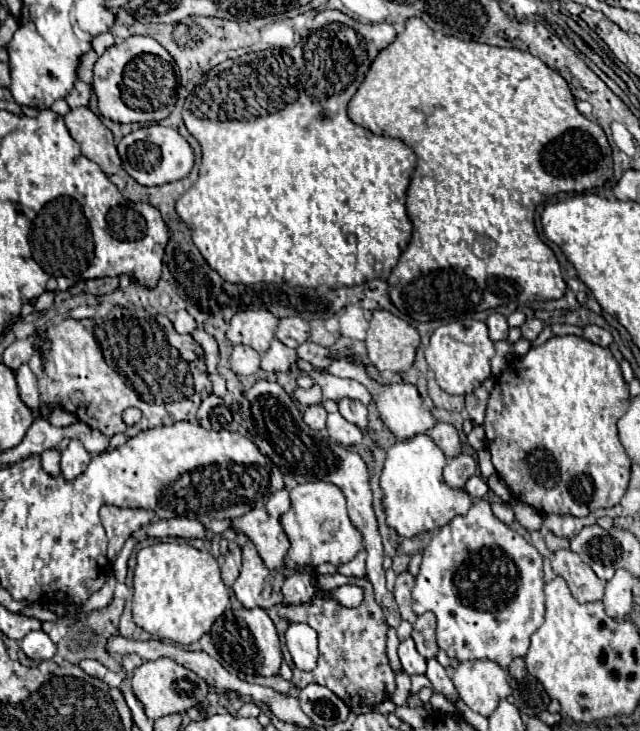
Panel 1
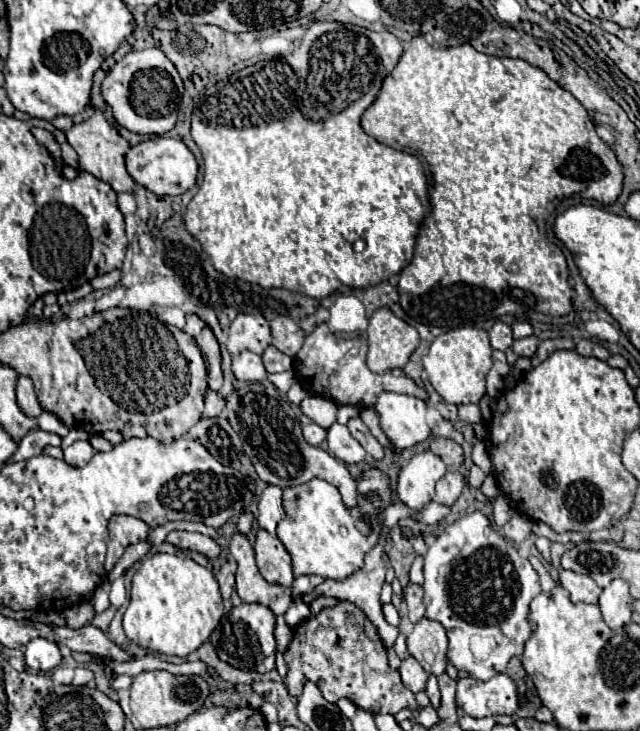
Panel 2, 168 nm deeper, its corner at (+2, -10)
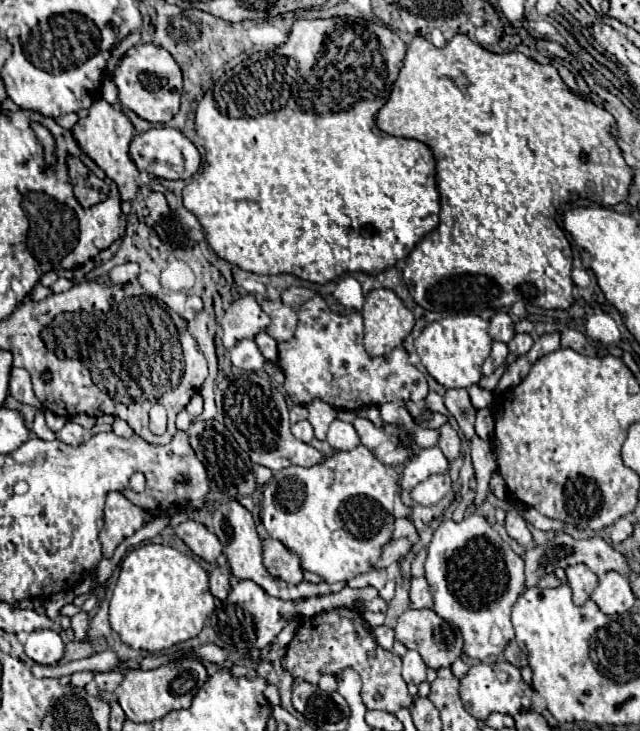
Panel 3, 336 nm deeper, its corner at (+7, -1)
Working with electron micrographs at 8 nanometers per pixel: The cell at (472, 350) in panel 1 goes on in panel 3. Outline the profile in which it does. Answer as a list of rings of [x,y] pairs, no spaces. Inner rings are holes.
[[[450,314],[423,328],[415,350],[427,372],[445,388],[469,388],[481,378],[481,364],[491,354],[489,322],[475,314]]]

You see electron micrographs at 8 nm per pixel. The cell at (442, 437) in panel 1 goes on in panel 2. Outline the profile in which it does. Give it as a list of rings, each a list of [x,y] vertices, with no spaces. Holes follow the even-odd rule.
[[[434,437],[430,441],[430,451],[440,455],[440,459],[446,463],[448,469],[460,469],[462,463],[464,463],[462,447],[458,443],[454,443],[452,439],[438,439],[438,437]]]

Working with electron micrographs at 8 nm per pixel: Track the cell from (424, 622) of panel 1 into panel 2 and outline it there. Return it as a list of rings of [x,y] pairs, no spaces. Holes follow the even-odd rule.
[[[422,619],[414,625],[414,631],[408,635],[408,651],[430,675],[442,675],[448,661],[446,661],[446,647],[448,639],[444,627],[438,621]]]

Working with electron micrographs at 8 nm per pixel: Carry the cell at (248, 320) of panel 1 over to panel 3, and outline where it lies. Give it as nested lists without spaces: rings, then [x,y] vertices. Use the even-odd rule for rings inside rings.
[[[253,294],[235,300],[221,320],[223,326],[223,346],[231,348],[243,338],[255,338],[257,332],[269,326],[269,316],[261,310]]]

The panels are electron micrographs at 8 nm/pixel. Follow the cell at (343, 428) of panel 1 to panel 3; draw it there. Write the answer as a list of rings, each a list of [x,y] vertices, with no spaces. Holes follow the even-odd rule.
[[[335,420],[335,422],[329,426],[327,442],[329,442],[329,446],[335,448],[335,450],[353,450],[353,448],[359,446],[359,436],[357,436],[353,424]]]

